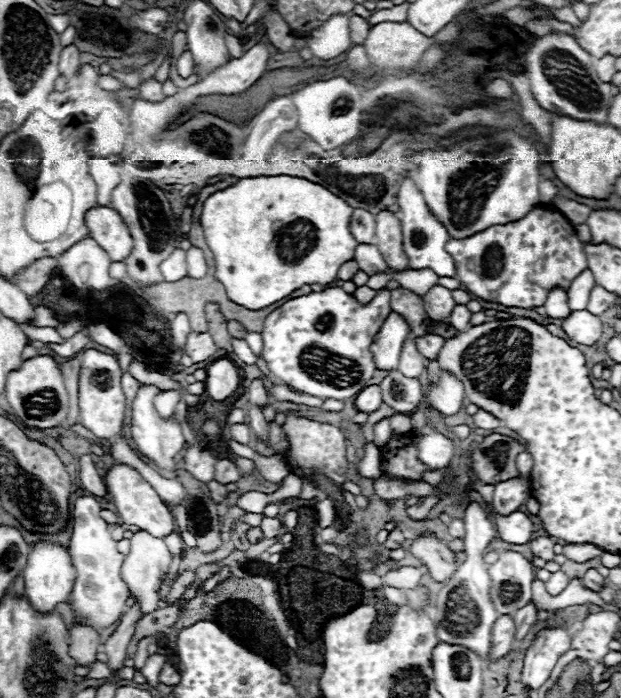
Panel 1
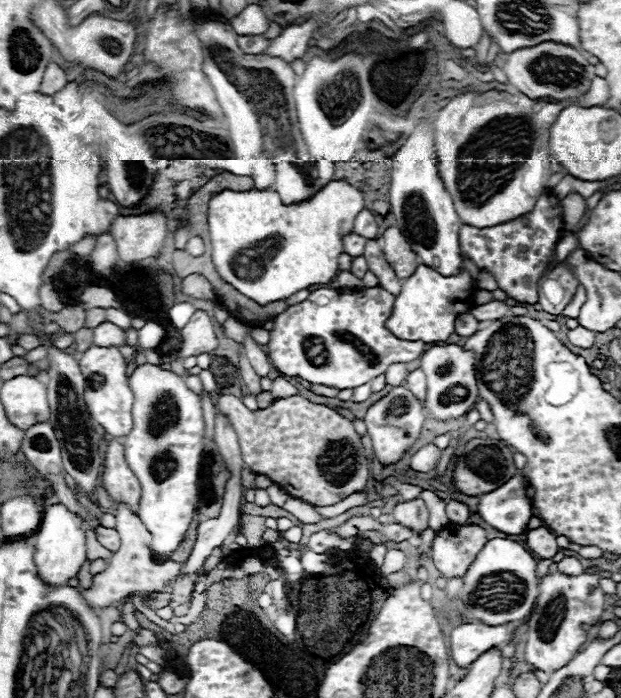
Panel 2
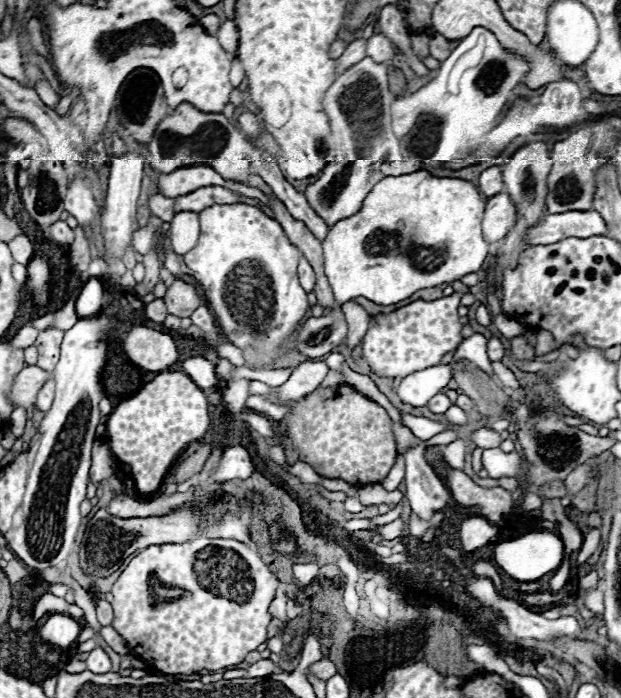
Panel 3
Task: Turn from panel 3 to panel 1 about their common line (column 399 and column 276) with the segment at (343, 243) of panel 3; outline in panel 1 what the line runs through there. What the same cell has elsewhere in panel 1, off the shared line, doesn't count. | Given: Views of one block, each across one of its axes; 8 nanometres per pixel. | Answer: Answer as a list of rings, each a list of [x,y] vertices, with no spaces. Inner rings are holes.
[[[256,176],[210,194],[202,208],[204,238],[214,254],[216,278],[224,284],[228,298],[248,310],[266,308],[304,284],[330,284],[338,268],[354,258],[356,240],[350,234],[352,206],[320,184],[296,176]]]

